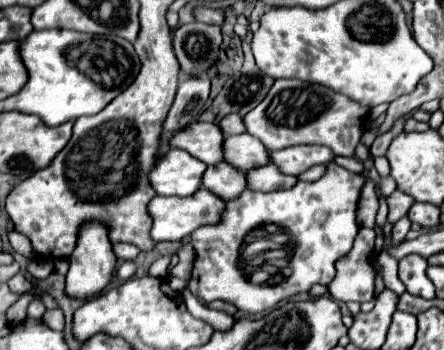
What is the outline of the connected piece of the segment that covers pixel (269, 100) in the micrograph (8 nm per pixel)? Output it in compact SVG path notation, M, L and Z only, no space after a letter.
M282 78L276 80L266 98L244 116L244 124L246 130L260 138L272 152L298 144L322 144L332 148L336 156L354 156L368 114L370 108L362 108L348 96L342 96L326 86Z

